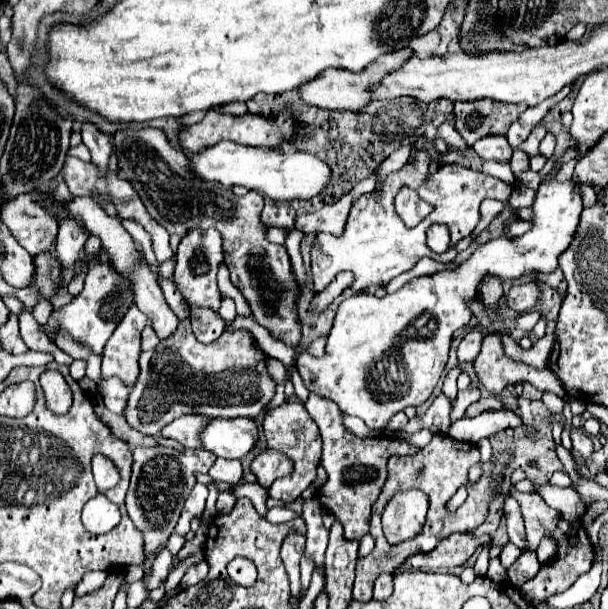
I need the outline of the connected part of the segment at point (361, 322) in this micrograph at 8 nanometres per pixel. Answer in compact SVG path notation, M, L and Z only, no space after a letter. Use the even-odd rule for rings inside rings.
M575 180L543 182L537 189L537 198L533 202L531 228L523 236L511 240L509 238L491 240L479 246L469 260L461 262L459 268L443 270L433 276L415 278L397 292L387 294L383 298L377 298L373 294L357 294L345 298L337 308L333 328L325 342L325 354L321 358L315 358L309 352L301 352L297 358L299 374L307 390L335 402L343 414L357 416L371 428L383 428L391 420L391 416L397 414L399 410L405 410L407 406L423 404L433 394L445 370L453 332L469 322L471 312L467 302L477 298L479 282L487 274L497 276L499 280L515 280L529 272L553 272L558 267L559 256L565 252L565 248L571 244L577 232L581 210L583 204L579 194L579 182Z

